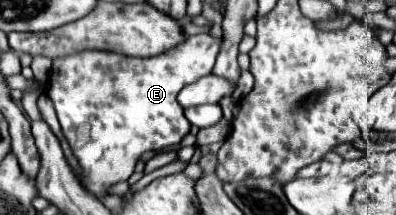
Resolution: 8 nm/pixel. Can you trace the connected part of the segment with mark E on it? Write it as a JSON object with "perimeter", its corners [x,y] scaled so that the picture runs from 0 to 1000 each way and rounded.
{"perimeter":[[[497,153],[477,172],[477,200],[457,200],[457,219],[447,219],[447,265],[356,274],[285,237],[215,228],[134,274],[119,442],[139,488],[159,628],[174,656],[184,721],[215,795],[215,860],[225,870],[225,888],[235,888],[255,926],[275,860],[321,842],[331,823],[356,712],[407,702],[417,684],[457,665],[457,647],[482,609],[482,572],[447,470],[447,433],[467,395],[533,340],[558,209],[563,172]]]}

